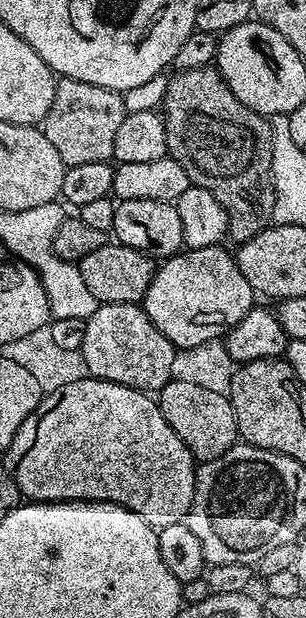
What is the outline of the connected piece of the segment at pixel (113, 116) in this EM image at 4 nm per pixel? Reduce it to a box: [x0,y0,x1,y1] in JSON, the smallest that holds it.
[42,76,126,166]

